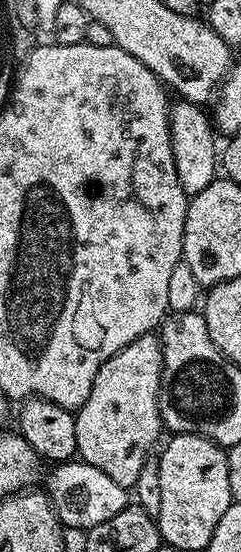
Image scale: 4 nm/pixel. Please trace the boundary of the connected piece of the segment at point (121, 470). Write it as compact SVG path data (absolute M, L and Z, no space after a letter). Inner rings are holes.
M145 333L116 351L96 371L88 399L76 410L78 457L96 467L96 471L104 471L120 487L133 490L140 471L144 471L159 444L158 436L164 433L158 406L161 390L162 342L154 333Z

